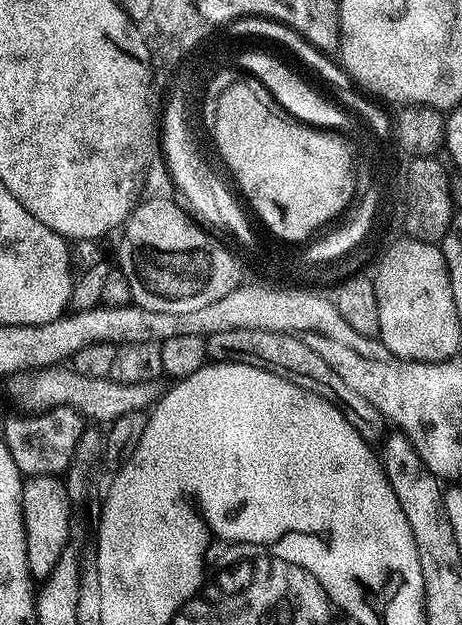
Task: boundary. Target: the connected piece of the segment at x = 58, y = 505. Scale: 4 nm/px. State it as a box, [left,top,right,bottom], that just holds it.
[21,476,74,579]

